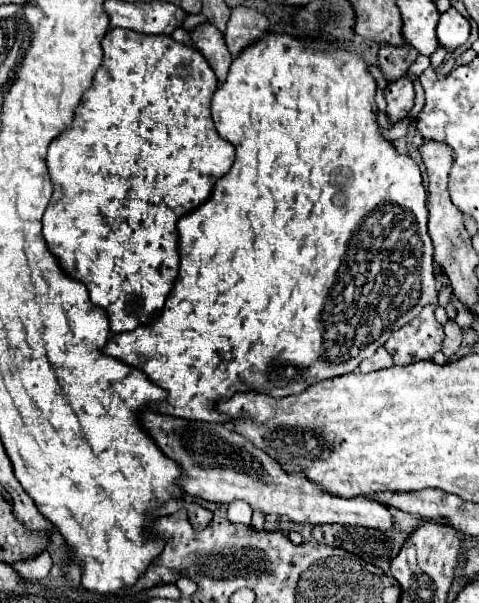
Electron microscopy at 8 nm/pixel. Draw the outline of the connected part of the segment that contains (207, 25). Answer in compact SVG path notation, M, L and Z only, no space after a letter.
M206 20L190 32L190 38L194 46L202 52L202 56L208 60L212 70L216 72L218 82L224 82L228 66L232 62L232 56L228 54L228 48L224 44L224 34L212 22Z

